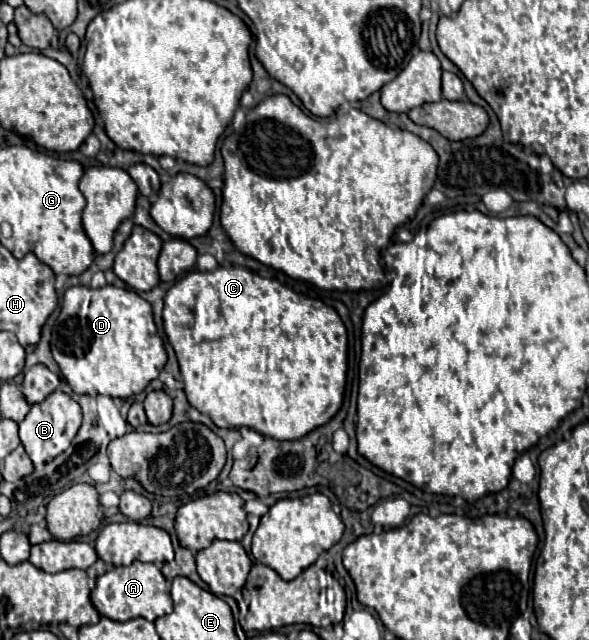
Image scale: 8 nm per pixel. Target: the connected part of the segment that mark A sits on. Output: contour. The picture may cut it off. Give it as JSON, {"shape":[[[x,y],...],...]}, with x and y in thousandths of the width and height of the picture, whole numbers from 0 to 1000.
{"shape":[[[228,877],[214,886],[194,886],[166,902],[163,917],[156,920],[156,942],[170,961],[194,970],[221,970],[231,964],[265,970],[268,964],[292,958],[292,933],[275,892],[261,880],[241,877]]]}

